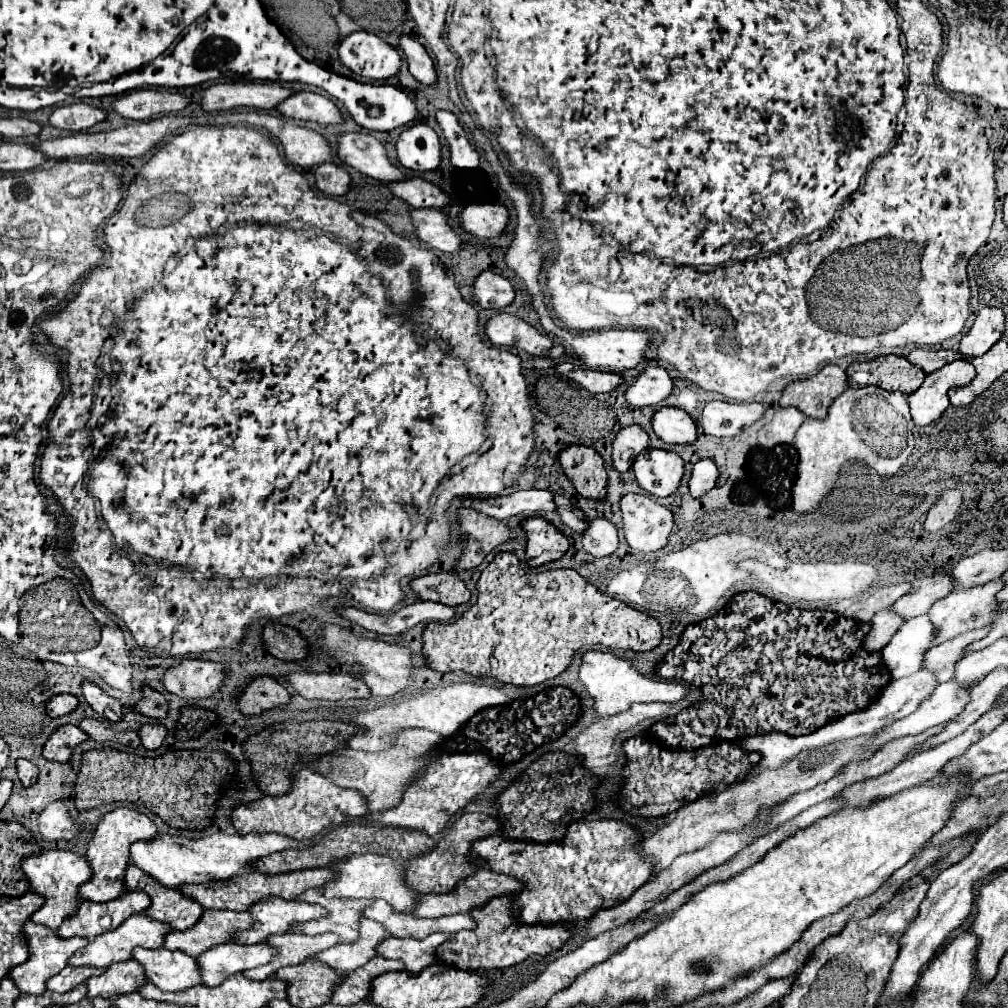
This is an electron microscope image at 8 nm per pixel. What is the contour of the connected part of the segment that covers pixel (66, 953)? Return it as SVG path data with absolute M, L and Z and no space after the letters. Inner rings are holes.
M33 921L25 923L25 935L27 935L27 943L29 943L29 951L31 951L31 957L27 963L19 965L19 967L13 967L9 977L15 981L15 985L21 989L21 993L33 993L33 995L41 995L47 987L47 979L51 975L57 975L65 965L67 965L67 959L81 947L85 947L89 943L89 939L85 937L71 937L71 939L63 939L57 935L57 931L45 927L45 925L37 925Z

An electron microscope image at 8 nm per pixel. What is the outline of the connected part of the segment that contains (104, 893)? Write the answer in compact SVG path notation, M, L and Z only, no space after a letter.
M117 807L115 811L103 815L103 819L99 821L99 827L95 831L95 837L89 843L87 849L87 861L93 869L93 879L87 881L81 887L81 899L89 899L95 903L107 903L117 899L119 895L123 895L125 891L125 871L127 865L131 863L131 855L129 855L129 847L135 841L151 841L157 837L157 825L143 813L129 809L129 807Z

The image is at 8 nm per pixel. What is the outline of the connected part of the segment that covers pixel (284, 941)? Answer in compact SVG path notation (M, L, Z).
M291 933L291 935L275 935L275 939L267 939L273 947L279 947L279 959L269 963L267 967L257 967L255 971L245 971L245 977L251 979L269 979L277 969L287 965L299 965L313 955L325 951L327 947L337 945L341 939L337 935L305 935L305 933Z

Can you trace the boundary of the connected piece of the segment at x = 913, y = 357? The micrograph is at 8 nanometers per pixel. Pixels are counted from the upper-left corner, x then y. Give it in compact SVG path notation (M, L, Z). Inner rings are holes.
M913 349L907 357L913 365L921 367L925 373L933 373L937 369L941 369L943 365L947 365L949 361L955 361L955 359L965 359L961 353L949 353L949 357L939 357L937 351L933 349ZM955 355L955 357L953 357Z

